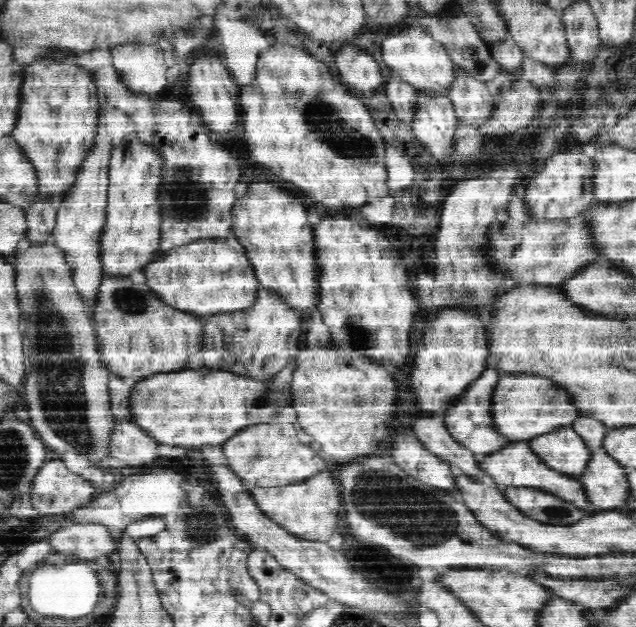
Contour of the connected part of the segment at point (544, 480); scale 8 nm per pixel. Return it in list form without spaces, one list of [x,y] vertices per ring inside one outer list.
[[[518,441],[514,445],[508,445],[506,449],[498,453],[492,453],[486,459],[481,462],[484,471],[490,475],[495,484],[503,485],[516,485],[516,487],[542,487],[542,489],[548,489],[548,493],[556,493],[558,497],[566,499],[566,501],[572,501],[576,507],[580,507],[586,515],[590,515],[596,507],[590,503],[590,499],[586,497],[586,489],[582,485],[582,479],[580,477],[572,477],[574,474],[568,474],[566,472],[560,473],[556,469],[550,469],[544,461],[538,459],[538,455],[532,451],[530,443],[528,441]]]

